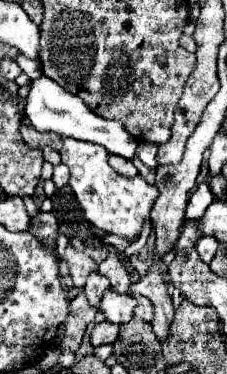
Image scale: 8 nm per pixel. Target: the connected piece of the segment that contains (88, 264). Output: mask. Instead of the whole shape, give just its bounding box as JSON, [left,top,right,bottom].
[63,247,97,287]

